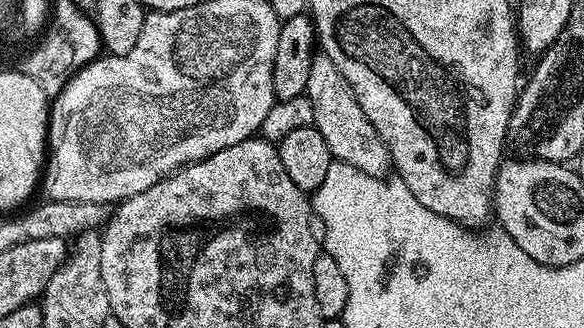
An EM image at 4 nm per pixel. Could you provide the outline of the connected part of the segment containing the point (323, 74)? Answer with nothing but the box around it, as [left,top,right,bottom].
[304,54,391,176]

